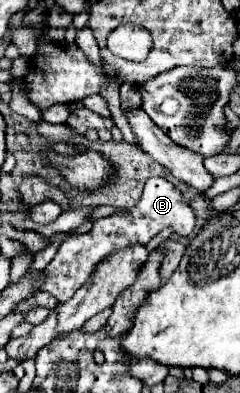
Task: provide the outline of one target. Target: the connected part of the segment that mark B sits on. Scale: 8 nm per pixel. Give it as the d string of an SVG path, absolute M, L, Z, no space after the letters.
M150 178L144 186L144 194L140 202L130 210L120 210L118 214L110 218L100 218L94 222L94 228L86 234L78 234L68 238L60 250L56 252L54 260L46 266L46 272L50 274L50 280L42 284L42 290L50 292L58 298L58 302L68 302L68 298L74 296L74 292L88 280L94 264L116 252L118 248L126 248L132 242L148 244L164 226L172 226L174 234L178 236L192 236L196 230L196 216L186 202L184 194L166 178Z

